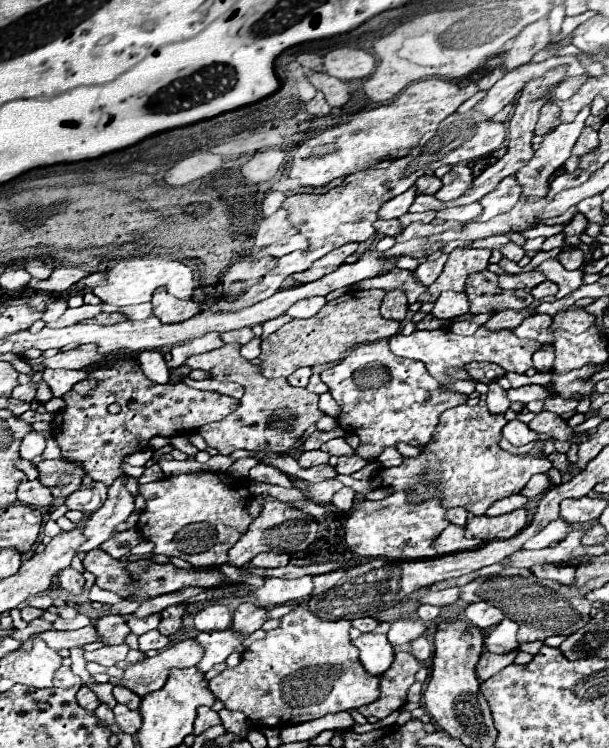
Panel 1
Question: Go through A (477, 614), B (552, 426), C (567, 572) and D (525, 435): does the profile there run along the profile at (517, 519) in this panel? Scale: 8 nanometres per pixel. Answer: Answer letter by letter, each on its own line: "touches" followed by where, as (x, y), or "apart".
A: apart
B: apart
C: apart
D: apart

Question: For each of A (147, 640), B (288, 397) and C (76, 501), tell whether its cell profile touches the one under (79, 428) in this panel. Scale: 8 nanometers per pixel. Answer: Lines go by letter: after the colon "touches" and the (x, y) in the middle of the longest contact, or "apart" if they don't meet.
A: apart
B: touches (222, 418)
C: touches (101, 482)

